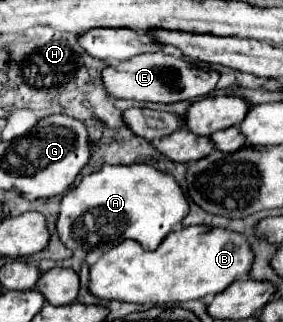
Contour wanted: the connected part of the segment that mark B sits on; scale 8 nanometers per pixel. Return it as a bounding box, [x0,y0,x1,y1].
[88,226,252,304]

